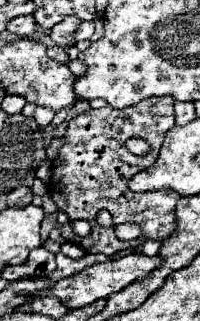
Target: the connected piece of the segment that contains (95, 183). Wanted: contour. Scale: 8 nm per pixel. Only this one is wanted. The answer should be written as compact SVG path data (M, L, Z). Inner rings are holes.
M149 97L143 99L139 105L127 109L111 109L109 105L103 109L91 109L81 113L69 121L65 143L61 145L55 163L51 165L51 179L49 179L49 193L55 205L67 213L69 221L85 219L93 225L89 237L81 239L71 231L71 225L61 229L61 237L69 243L79 245L85 253L105 253L113 255L121 249L135 249L147 239L167 239L171 231L175 231L175 205L181 199L175 191L145 191L133 193L129 189L129 181L135 173L147 169L155 163L159 147L165 139L165 133L175 125L173 115L173 99L171 97ZM127 139L145 139L151 147L147 155L133 155L127 151ZM99 209L107 209L113 215L113 223L135 223L141 227L141 235L133 241L117 239L113 229L99 227L95 215Z

